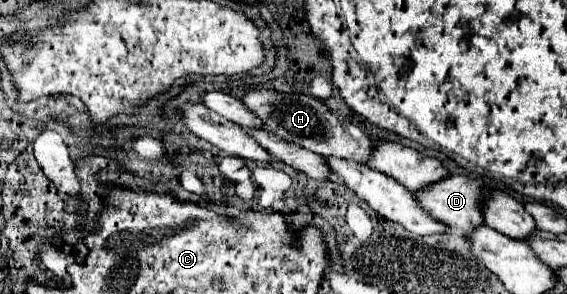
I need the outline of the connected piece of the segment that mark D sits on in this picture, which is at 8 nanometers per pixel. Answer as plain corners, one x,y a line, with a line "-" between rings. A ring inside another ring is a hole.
448,175
442,181
436,181
432,185
422,187
420,191
414,191
412,195
420,203
420,207
424,207
424,211
428,211
428,215
432,219
448,225
450,229
458,229
458,233
460,233
460,229
472,229
472,227
484,224
480,207
478,207
480,187
482,187
482,181
470,179
466,175

